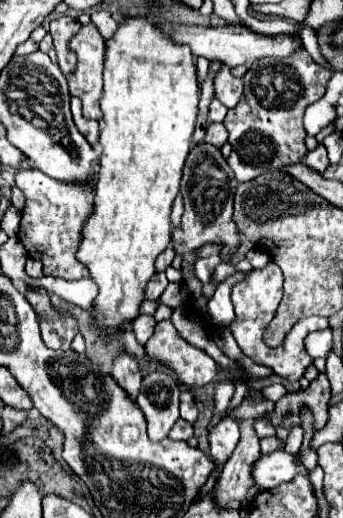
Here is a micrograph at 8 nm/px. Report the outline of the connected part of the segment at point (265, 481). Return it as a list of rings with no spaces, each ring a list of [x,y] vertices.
[[[273,451],[261,455],[253,465],[253,481],[261,489],[273,489],[283,481],[291,481],[297,473],[305,473],[305,467],[295,463],[295,457],[285,451]]]

